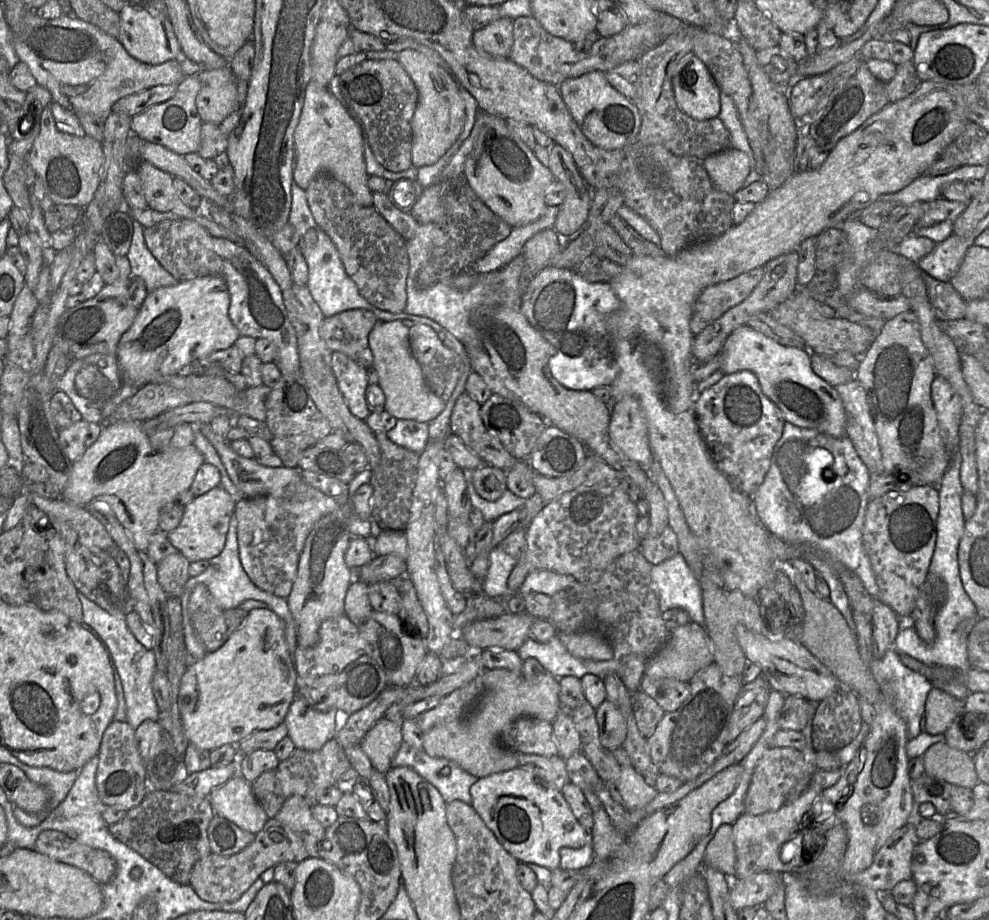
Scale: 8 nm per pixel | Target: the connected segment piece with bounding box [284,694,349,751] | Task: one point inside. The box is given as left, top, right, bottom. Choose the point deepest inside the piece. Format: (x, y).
(309, 729)

